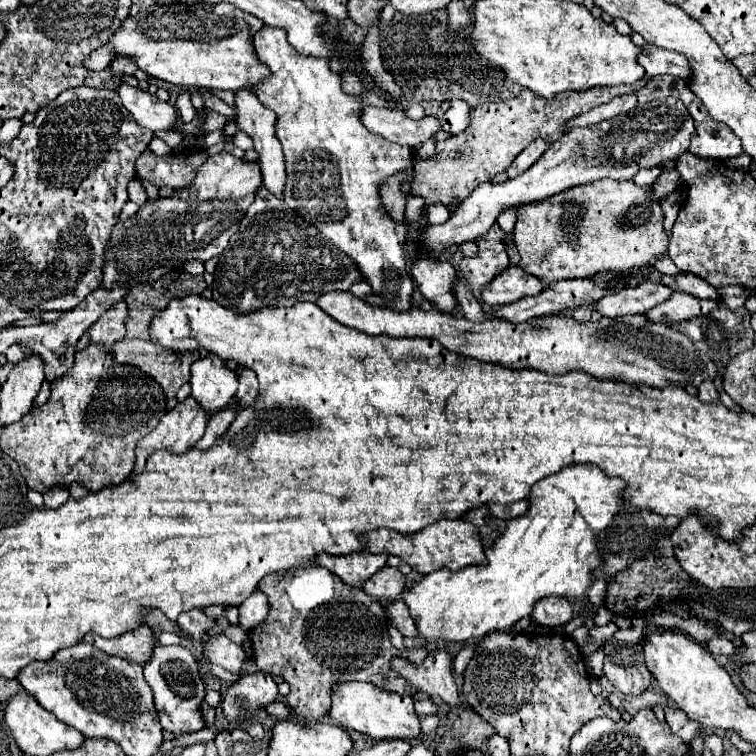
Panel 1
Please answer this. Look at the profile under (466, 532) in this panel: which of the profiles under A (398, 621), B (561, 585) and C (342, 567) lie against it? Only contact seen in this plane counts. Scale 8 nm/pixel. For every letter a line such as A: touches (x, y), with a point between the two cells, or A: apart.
A: apart
B: touches (460, 568)
C: touches (377, 553)

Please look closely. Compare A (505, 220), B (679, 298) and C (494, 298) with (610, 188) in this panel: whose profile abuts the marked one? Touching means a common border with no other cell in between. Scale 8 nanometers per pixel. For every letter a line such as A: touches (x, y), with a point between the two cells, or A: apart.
A: touches (515, 221)
B: apart
C: touches (532, 274)

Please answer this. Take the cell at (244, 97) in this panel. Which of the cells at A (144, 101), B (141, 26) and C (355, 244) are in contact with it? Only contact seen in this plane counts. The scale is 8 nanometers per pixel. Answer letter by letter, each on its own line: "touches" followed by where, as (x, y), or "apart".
A: apart
B: touches (244, 87)
C: touches (277, 139)

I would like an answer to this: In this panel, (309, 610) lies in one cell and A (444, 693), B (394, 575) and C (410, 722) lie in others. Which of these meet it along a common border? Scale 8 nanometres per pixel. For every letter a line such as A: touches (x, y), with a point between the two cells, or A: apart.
A: touches (410, 663)
B: touches (371, 596)
C: touches (367, 682)

